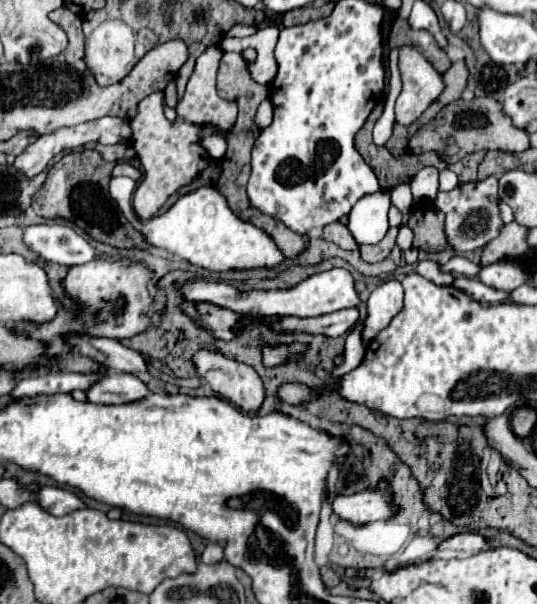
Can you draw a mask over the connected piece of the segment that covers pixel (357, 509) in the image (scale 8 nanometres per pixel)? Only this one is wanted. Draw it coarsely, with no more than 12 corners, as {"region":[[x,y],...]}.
{"region":[[387,483],[377,491],[331,497],[341,519],[363,525],[397,513]]}

